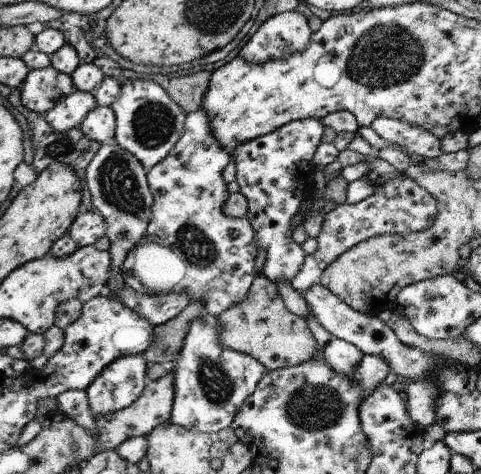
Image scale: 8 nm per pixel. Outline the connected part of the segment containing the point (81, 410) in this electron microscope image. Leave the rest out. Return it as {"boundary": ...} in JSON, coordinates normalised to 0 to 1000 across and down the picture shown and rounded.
{"boundary":[[[139,823],[123,829],[116,842],[119,865],[135,873],[148,888],[164,901],[179,905],[187,922],[198,922],[202,901],[198,901],[195,880],[181,859],[181,835],[177,823]]]}

